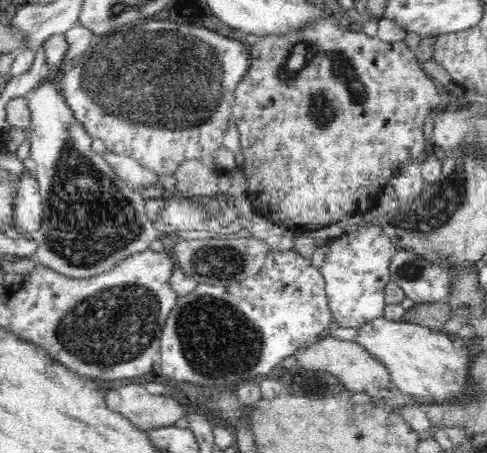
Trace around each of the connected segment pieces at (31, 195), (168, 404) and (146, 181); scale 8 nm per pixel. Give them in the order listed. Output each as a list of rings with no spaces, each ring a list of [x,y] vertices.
[[[23,172],[21,187],[15,200],[15,224],[26,238],[32,236],[42,226],[43,198],[34,173]]]
[[[128,382],[126,386],[105,391],[104,403],[141,431],[172,426],[186,416],[186,404],[180,404],[169,394],[151,394],[145,382]]]
[[[104,153],[103,157],[110,163],[110,166],[114,168],[116,174],[128,185],[131,186],[136,192],[139,190],[148,190],[155,184],[160,182],[160,176],[147,166],[142,166],[138,161],[131,159],[126,155],[119,155],[114,153]]]

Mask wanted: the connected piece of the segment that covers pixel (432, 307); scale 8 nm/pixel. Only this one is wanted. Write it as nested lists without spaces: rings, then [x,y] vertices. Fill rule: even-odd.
[[[422,302],[408,308],[401,320],[443,332],[444,324],[451,316],[450,305],[446,302]]]

